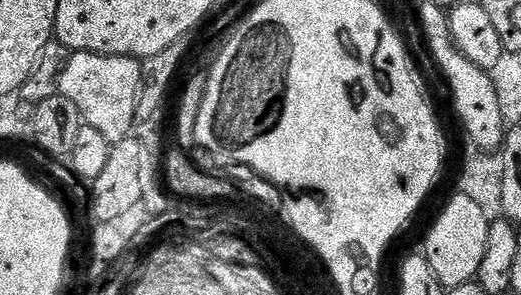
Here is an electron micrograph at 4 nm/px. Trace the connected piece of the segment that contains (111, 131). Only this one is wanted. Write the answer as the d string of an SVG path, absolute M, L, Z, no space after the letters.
M74 52L59 78L59 92L79 107L84 124L95 127L110 143L122 141L131 131L135 107L141 97L142 62L136 57Z

